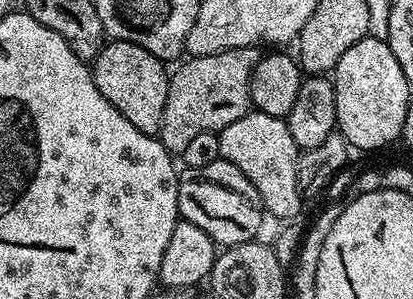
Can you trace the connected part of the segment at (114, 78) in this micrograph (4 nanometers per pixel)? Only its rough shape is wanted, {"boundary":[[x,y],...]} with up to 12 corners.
{"boundary":[[132,41],[103,42],[94,87],[157,136],[167,64]]}

